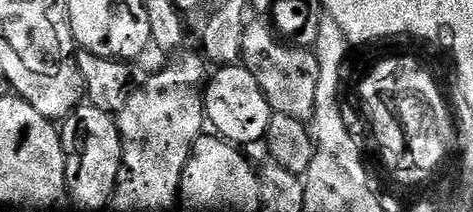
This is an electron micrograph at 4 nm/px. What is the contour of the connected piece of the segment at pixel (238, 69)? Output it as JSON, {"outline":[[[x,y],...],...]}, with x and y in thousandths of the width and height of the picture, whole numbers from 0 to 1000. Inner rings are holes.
{"outline":[[[512,302],[467,307],[459,349],[438,373],[431,434],[436,575],[476,670],[518,698],[531,670],[556,675],[567,642],[575,514],[537,358]]]}

